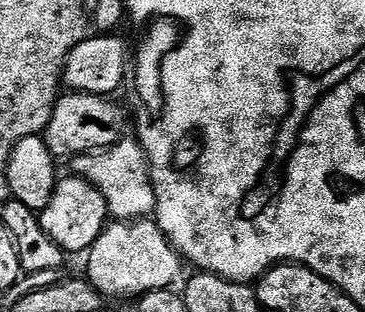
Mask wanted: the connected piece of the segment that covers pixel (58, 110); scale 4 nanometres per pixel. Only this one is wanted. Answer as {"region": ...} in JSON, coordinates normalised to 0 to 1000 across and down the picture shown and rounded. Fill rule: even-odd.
{"region":[[[197,292],[178,301],[159,308],[156,330],[145,340],[145,365],[118,429],[148,506],[197,510],[225,503],[233,490],[285,484],[345,436],[342,362],[310,327],[315,321],[296,308]]]}

